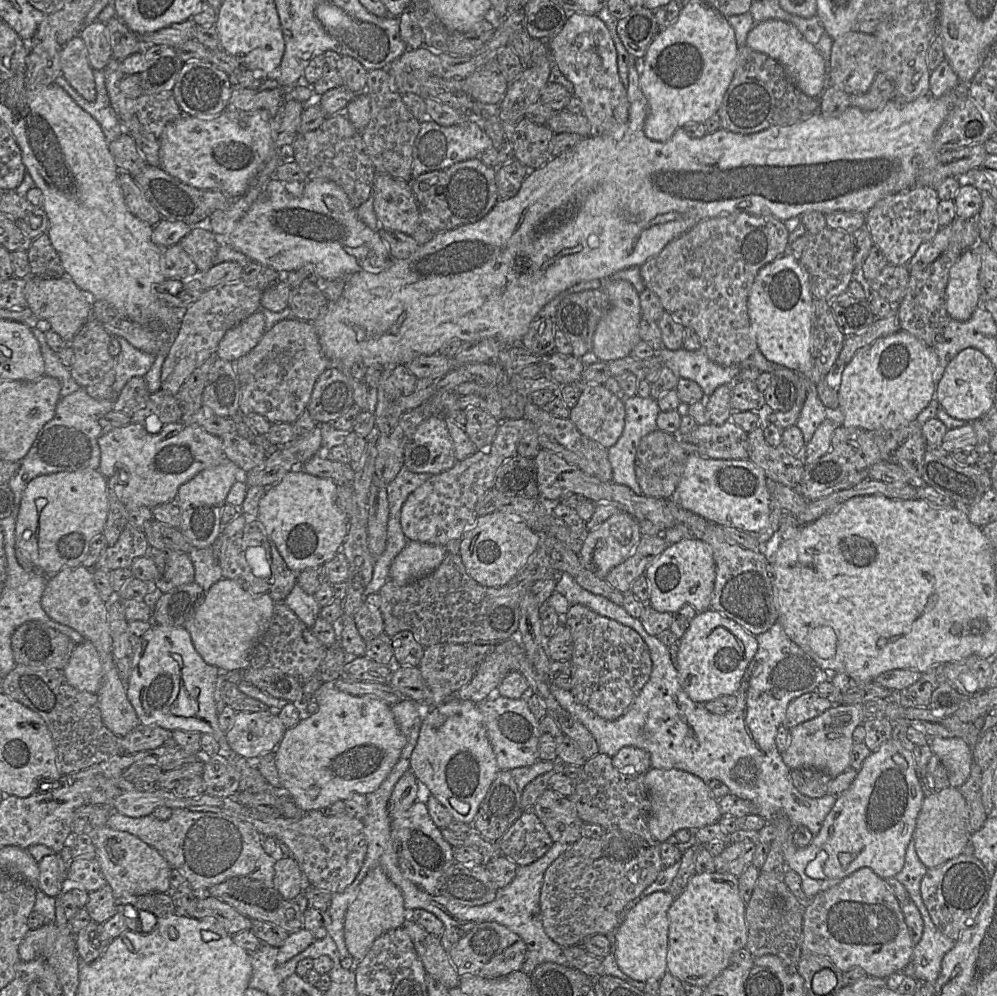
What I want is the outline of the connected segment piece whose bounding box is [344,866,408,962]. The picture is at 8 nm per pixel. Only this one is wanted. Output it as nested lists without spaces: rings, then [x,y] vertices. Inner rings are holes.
[[[380,866],[369,870],[345,914],[344,939],[353,960],[360,962],[380,935],[402,927],[407,918],[408,912],[400,889],[387,877]]]

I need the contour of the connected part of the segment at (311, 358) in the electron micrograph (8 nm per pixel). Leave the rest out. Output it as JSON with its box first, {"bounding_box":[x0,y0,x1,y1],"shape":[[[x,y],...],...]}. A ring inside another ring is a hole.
{"bounding_box":[231,318,330,424],"shape":[[[296,318],[276,323],[249,353],[231,363],[240,384],[240,412],[260,414],[271,424],[293,424],[307,409],[316,380],[330,367],[312,322]]]}

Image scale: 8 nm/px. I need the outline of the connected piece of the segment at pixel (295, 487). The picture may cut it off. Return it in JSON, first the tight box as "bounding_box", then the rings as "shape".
{"bounding_box":[258,469,349,573],"shape":[[[300,469],[288,472],[261,498],[258,520],[295,573],[324,565],[341,550],[349,517],[337,505],[337,495],[338,486],[332,479],[316,477]]]}

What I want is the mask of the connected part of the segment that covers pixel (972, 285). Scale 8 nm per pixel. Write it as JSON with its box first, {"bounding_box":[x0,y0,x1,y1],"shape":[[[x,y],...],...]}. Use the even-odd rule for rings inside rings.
{"bounding_box":[946,248,980,321],"shape":[[[972,248],[966,249],[949,272],[946,287],[946,310],[957,321],[967,321],[979,306],[980,257]]]}

